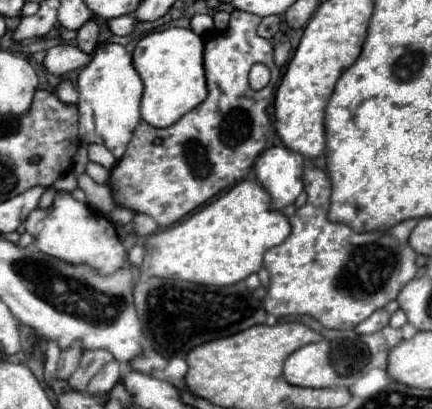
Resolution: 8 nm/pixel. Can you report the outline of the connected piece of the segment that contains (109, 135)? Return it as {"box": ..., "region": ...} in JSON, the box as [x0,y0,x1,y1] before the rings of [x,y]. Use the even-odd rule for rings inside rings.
{"box":[78,44,144,160],"region":[[[102,44],[94,58],[80,70],[78,76],[78,112],[80,140],[86,144],[104,144],[116,160],[124,156],[134,128],[140,124],[140,98],[144,84],[132,66],[132,56],[120,44]]]}

